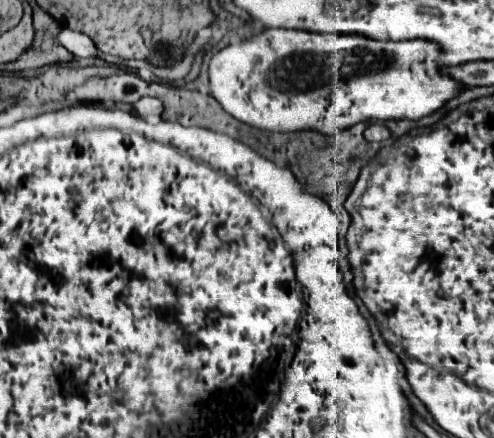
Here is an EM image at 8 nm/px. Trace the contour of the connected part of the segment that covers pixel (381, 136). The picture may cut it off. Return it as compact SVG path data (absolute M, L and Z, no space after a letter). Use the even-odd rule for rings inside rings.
M370 124L366 130L364 130L364 138L368 142L382 142L386 138L390 138L390 130L384 126L384 124Z

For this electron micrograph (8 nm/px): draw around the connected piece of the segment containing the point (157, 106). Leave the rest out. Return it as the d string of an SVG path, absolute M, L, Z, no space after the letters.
M146 96L146 98L140 98L136 104L134 104L134 108L136 108L136 112L138 112L138 116L142 116L142 118L152 118L152 116L160 116L162 114L162 110L164 110L164 104L158 100L158 98L150 98L150 96Z

